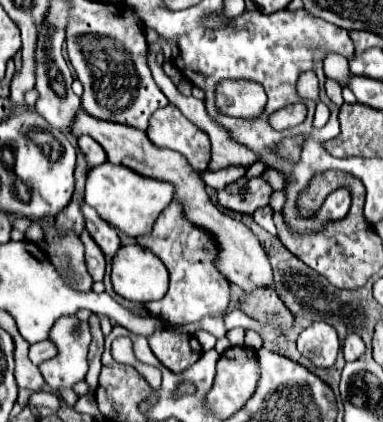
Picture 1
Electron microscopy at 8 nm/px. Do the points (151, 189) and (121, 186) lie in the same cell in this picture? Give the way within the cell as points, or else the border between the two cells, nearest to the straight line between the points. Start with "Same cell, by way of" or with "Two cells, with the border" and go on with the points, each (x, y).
Same cell, by way of (136, 184)

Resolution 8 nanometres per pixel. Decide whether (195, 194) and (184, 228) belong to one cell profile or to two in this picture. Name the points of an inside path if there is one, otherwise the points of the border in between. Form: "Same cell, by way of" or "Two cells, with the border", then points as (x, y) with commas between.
Two cells, with the border (174, 201), (184, 205), (185, 214), (197, 226), (204, 227), (211, 234), (214, 234), (215, 240), (220, 246)

